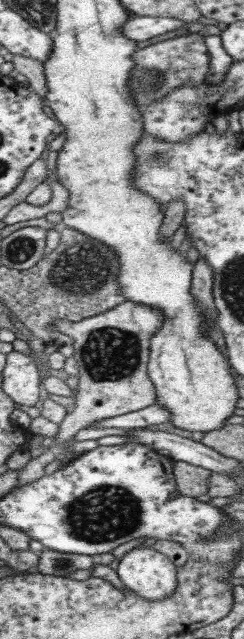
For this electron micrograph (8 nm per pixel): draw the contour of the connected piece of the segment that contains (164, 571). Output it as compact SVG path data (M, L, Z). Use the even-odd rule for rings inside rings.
M138 545L121 558L117 575L131 591L143 599L155 601L169 597L175 591L176 568L165 554L153 546Z

